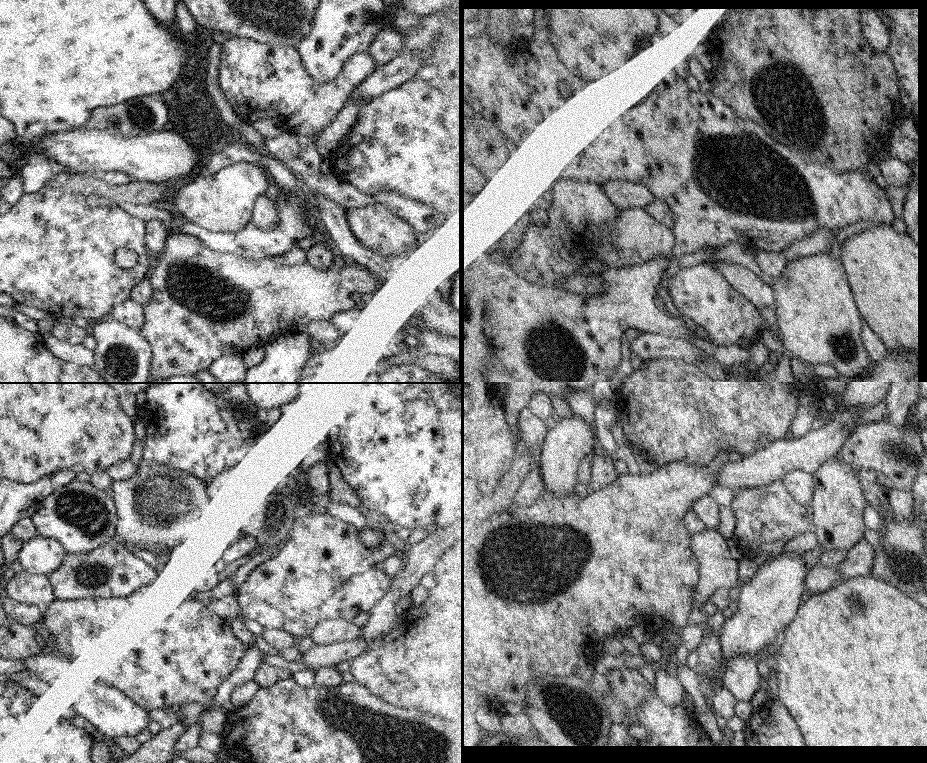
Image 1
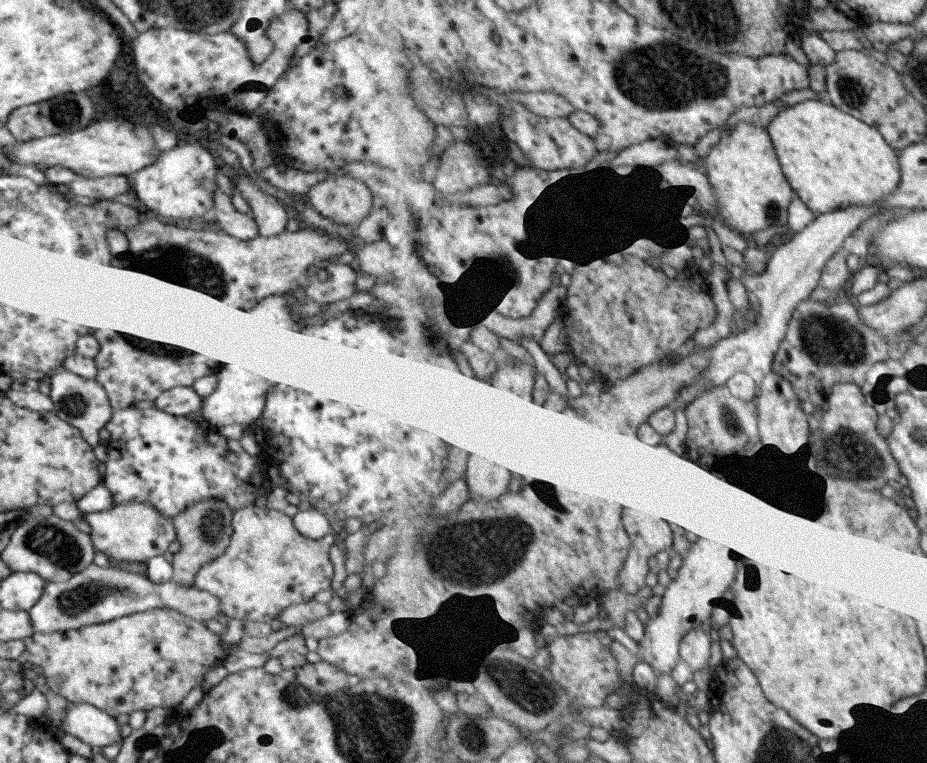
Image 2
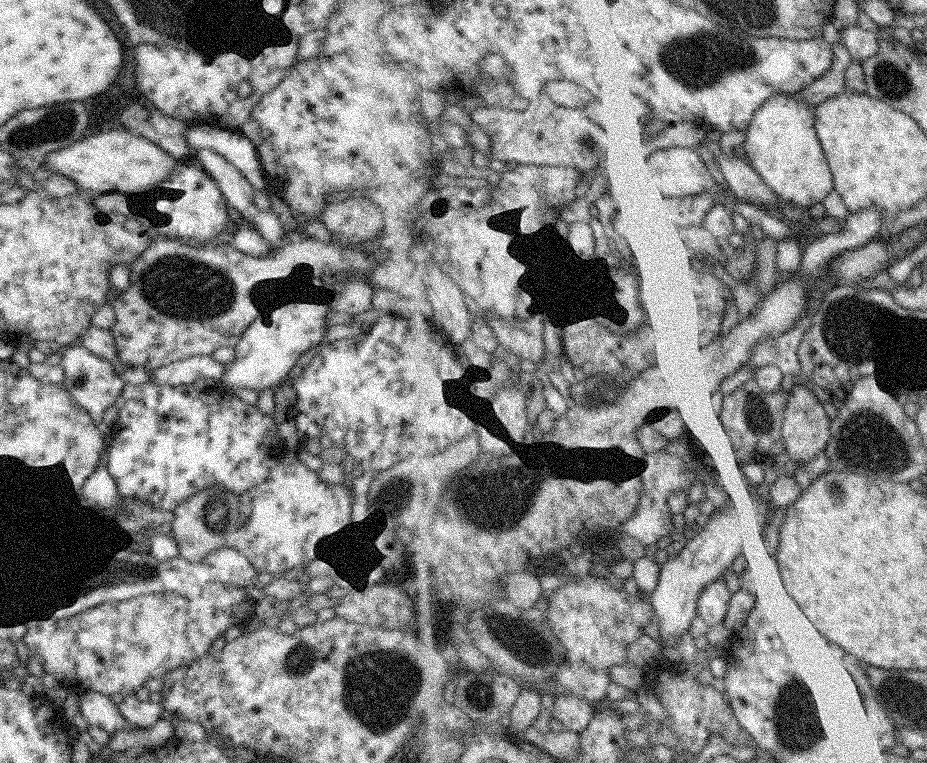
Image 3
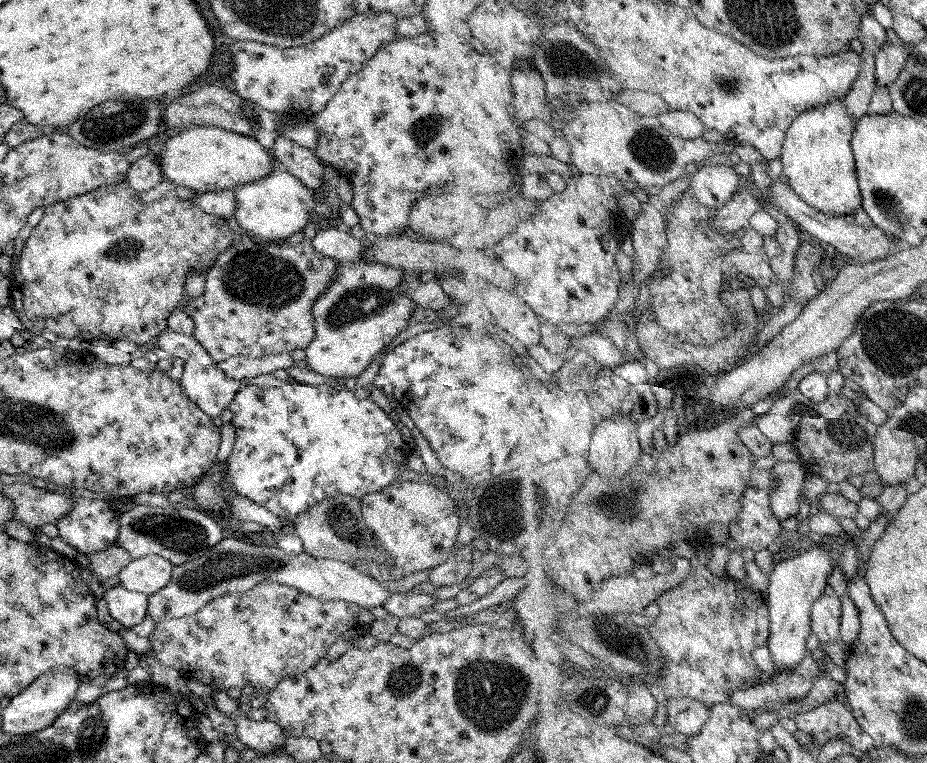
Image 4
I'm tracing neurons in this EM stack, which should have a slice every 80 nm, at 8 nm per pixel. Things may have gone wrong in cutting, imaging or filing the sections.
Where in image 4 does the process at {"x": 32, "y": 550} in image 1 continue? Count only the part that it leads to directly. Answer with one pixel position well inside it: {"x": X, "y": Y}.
{"x": 145, "y": 575}

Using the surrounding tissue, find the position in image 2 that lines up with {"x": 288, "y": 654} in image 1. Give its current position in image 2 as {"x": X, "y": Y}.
{"x": 244, "y": 643}

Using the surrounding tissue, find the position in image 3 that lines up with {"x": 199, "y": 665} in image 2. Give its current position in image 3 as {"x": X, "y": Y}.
{"x": 209, "y": 625}

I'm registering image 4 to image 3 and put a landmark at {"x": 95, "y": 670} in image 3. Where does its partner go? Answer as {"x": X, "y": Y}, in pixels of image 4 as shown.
{"x": 220, "y": 666}

